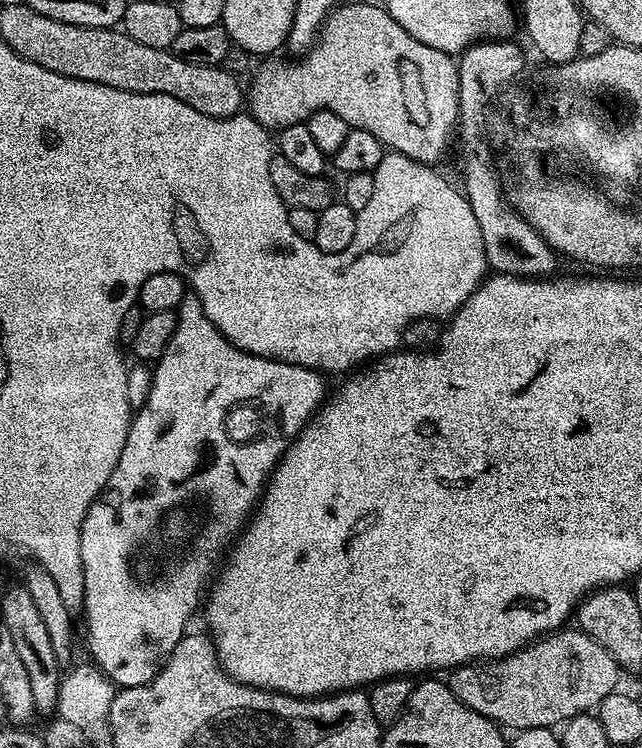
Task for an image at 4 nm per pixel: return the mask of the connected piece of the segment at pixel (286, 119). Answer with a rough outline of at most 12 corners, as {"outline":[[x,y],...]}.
{"outline":[[341,3],[316,43],[264,62],[264,128],[330,110],[439,165],[457,61],[385,7]]}

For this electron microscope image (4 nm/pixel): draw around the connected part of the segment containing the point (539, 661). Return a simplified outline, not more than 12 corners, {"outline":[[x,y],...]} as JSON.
{"outline":[[585,632],[453,668],[467,708],[505,729],[599,709],[620,665]]}

